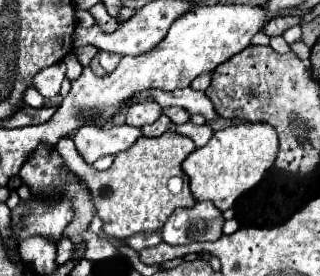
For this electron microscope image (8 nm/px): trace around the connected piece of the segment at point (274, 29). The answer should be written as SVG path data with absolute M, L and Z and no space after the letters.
M298 16L276 17L262 28L262 32L270 37L281 36L288 28L299 25L300 23L301 18Z

